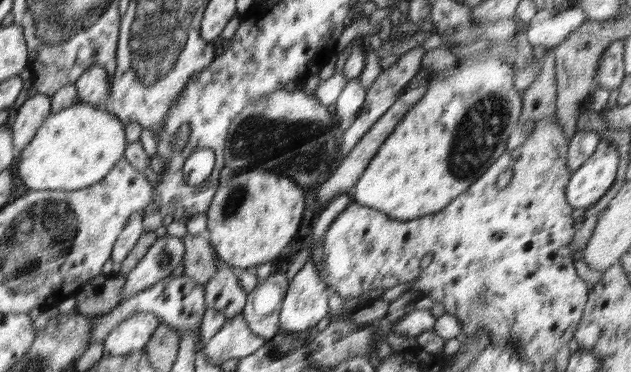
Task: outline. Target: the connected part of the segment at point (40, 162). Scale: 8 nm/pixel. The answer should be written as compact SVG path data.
M78 102L50 113L35 137L20 151L16 176L32 190L73 191L100 182L125 155L124 125L102 106Z

